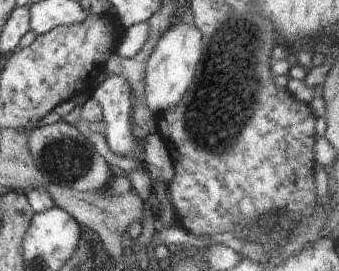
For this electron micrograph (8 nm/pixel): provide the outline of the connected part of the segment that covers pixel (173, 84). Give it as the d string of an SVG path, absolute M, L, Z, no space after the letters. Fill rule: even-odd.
M185 21L174 22L173 26L161 37L156 49L147 61L145 71L145 94L148 110L162 113L172 110L182 100L188 90L201 58L202 44L200 32L195 25Z

